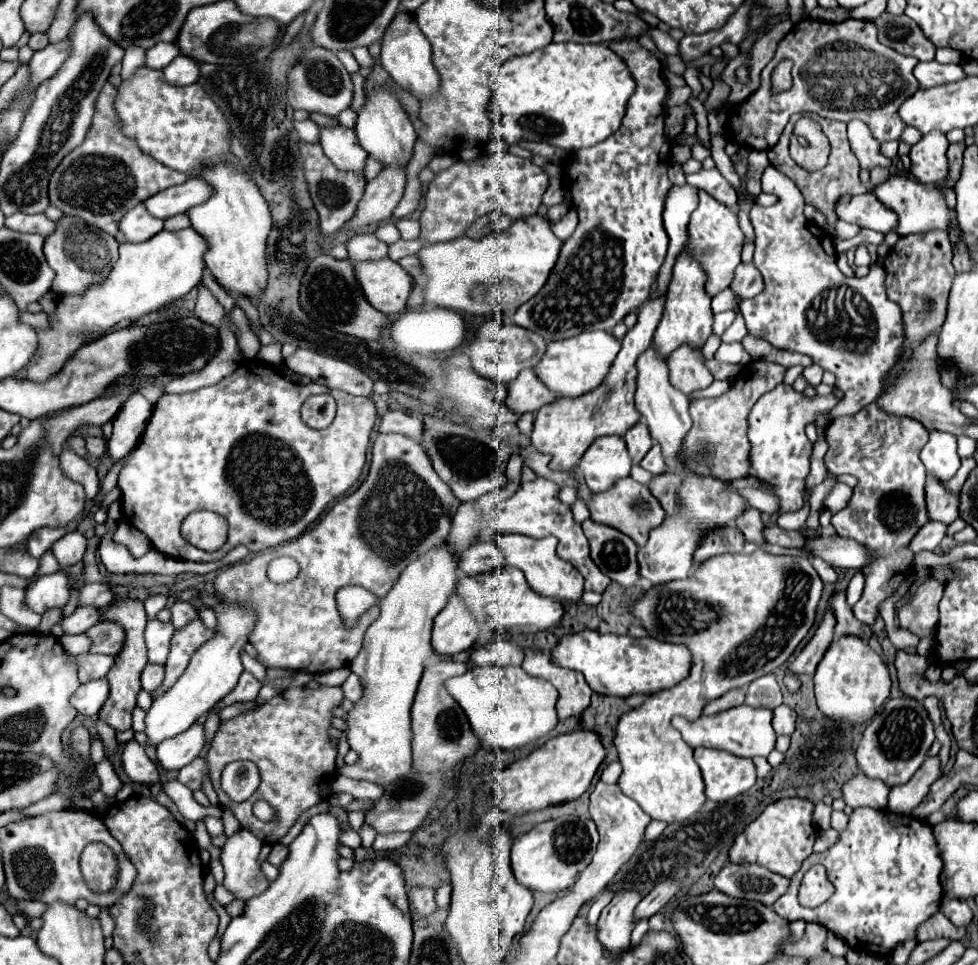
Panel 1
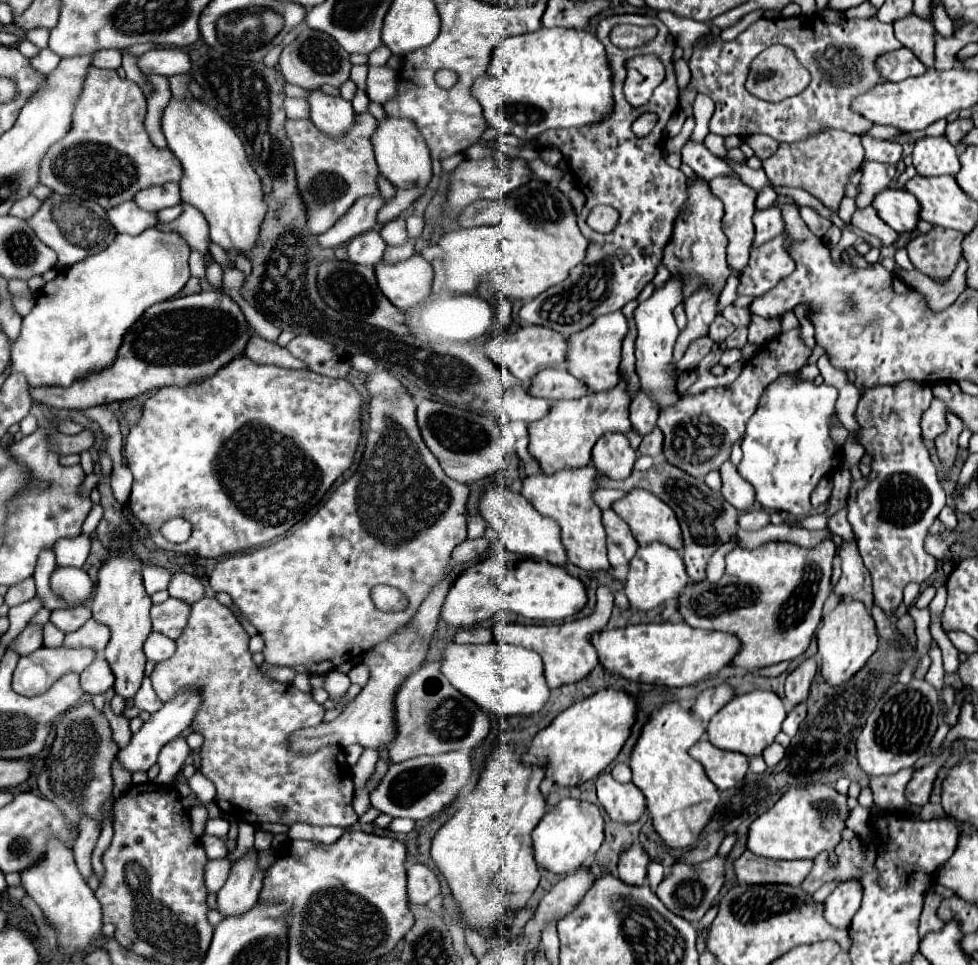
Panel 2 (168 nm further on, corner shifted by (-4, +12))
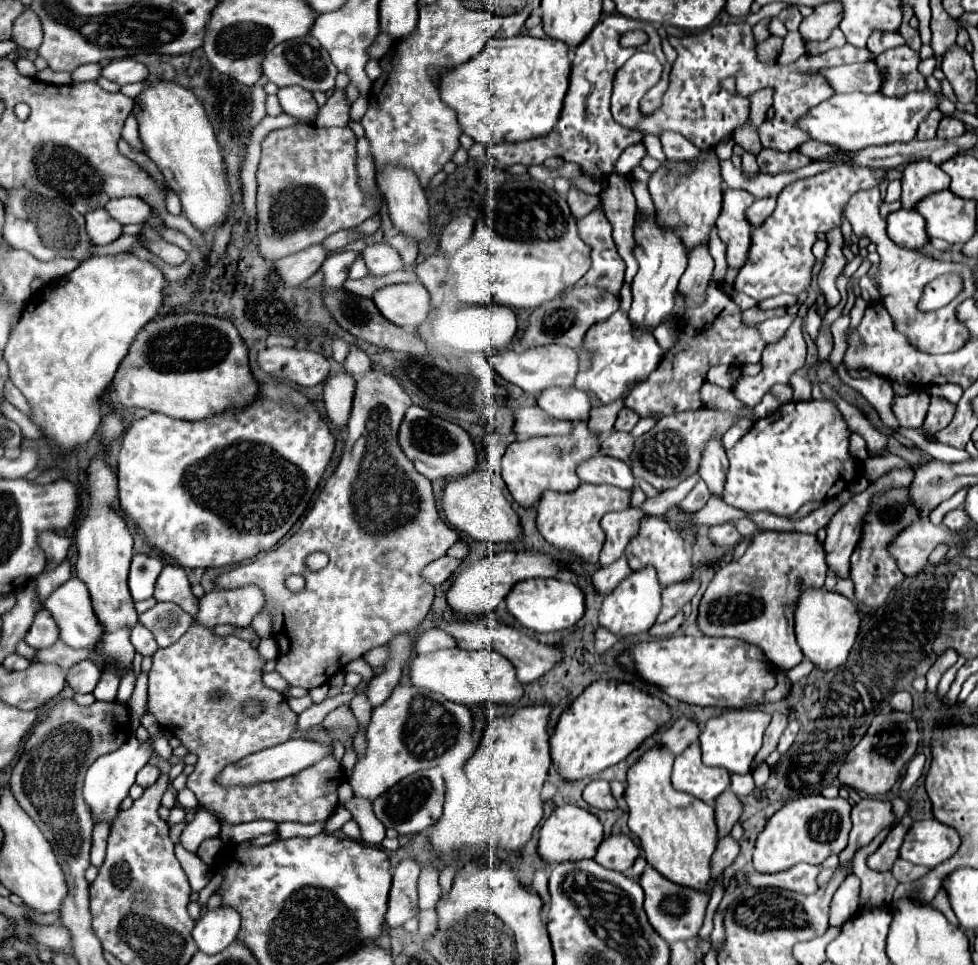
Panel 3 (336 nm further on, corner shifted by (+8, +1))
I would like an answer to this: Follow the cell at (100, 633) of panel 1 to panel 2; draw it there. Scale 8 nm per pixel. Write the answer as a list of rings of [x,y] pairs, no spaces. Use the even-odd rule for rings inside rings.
[[[88,619],[80,629],[66,633],[64,645],[66,647],[92,647],[96,651],[104,651],[108,639],[110,639],[108,627],[94,619]]]

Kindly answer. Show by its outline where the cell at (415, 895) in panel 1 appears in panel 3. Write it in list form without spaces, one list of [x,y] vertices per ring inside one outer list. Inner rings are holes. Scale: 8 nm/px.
[[[404,858],[396,866],[388,898],[388,912],[384,916],[386,928],[400,928],[406,920],[418,914],[418,874],[420,864],[412,858]]]

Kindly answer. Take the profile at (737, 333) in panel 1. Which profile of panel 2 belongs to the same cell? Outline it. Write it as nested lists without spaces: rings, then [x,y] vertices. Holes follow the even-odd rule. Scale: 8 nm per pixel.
[[[716,317],[714,323],[712,323],[712,327],[710,327],[708,337],[710,337],[712,341],[724,341],[734,329],[736,329],[736,327],[734,327],[730,321],[726,321],[724,317]]]

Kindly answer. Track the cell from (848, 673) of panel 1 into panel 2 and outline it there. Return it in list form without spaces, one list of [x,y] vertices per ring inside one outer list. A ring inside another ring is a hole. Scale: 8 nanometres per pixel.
[[[842,599],[838,607],[824,615],[822,625],[818,629],[818,653],[822,657],[822,677],[830,685],[844,685],[848,683],[876,653],[878,649],[878,633],[874,627],[872,615],[860,601]]]

